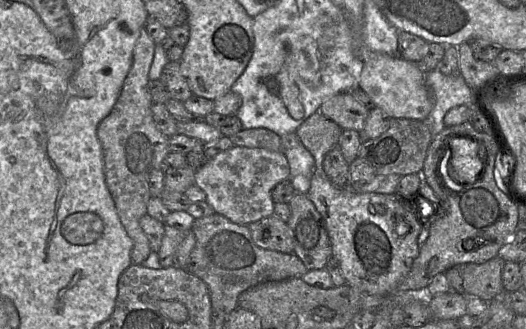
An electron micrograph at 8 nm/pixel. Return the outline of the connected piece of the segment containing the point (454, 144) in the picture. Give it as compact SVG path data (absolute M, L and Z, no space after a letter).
M456 136L449 139L443 151L448 152L449 170L446 170L446 177L449 180L455 180L460 185L477 181L486 162L486 149L481 143L471 137Z

